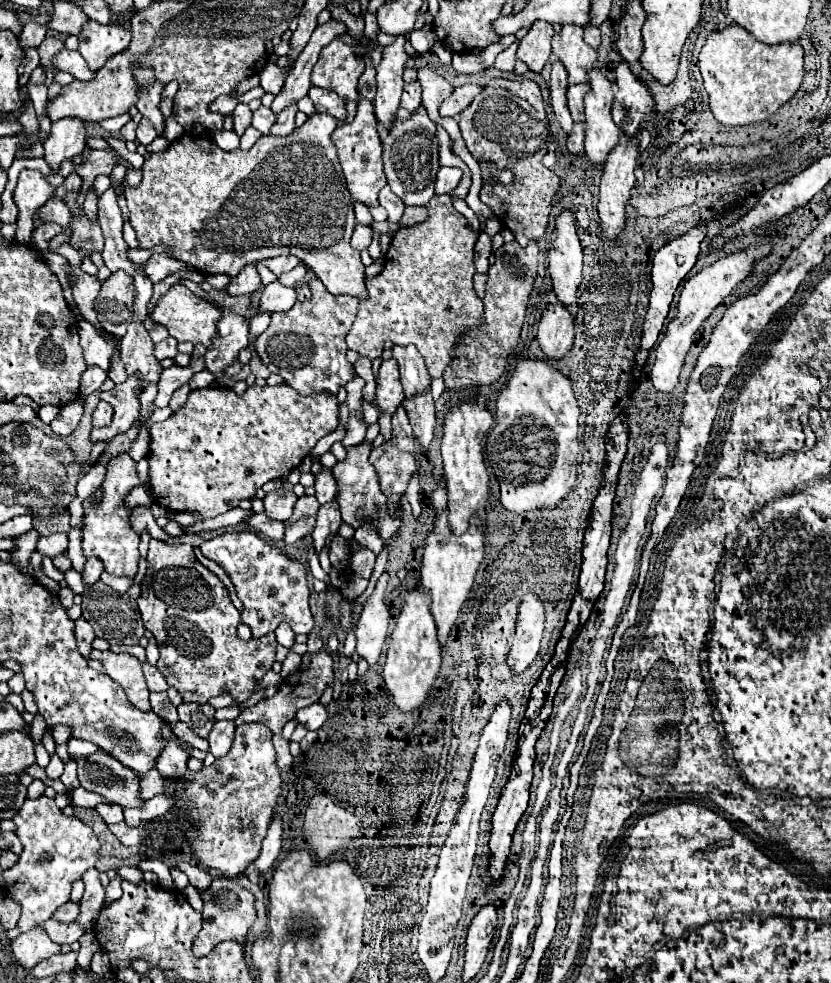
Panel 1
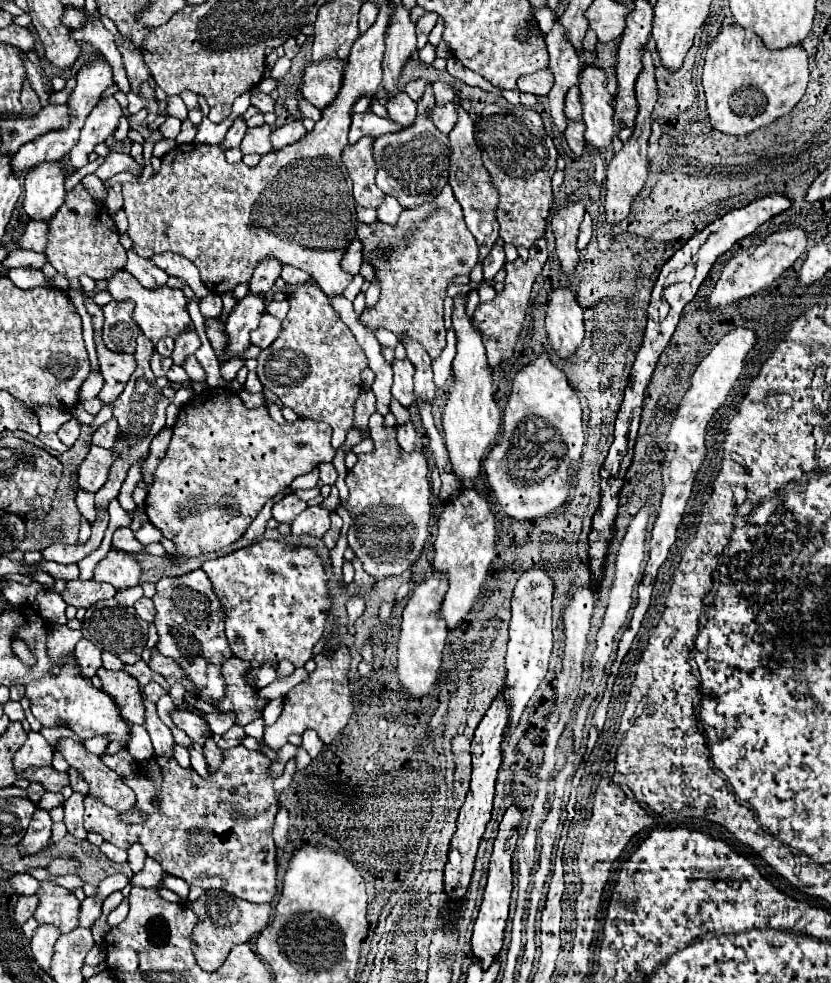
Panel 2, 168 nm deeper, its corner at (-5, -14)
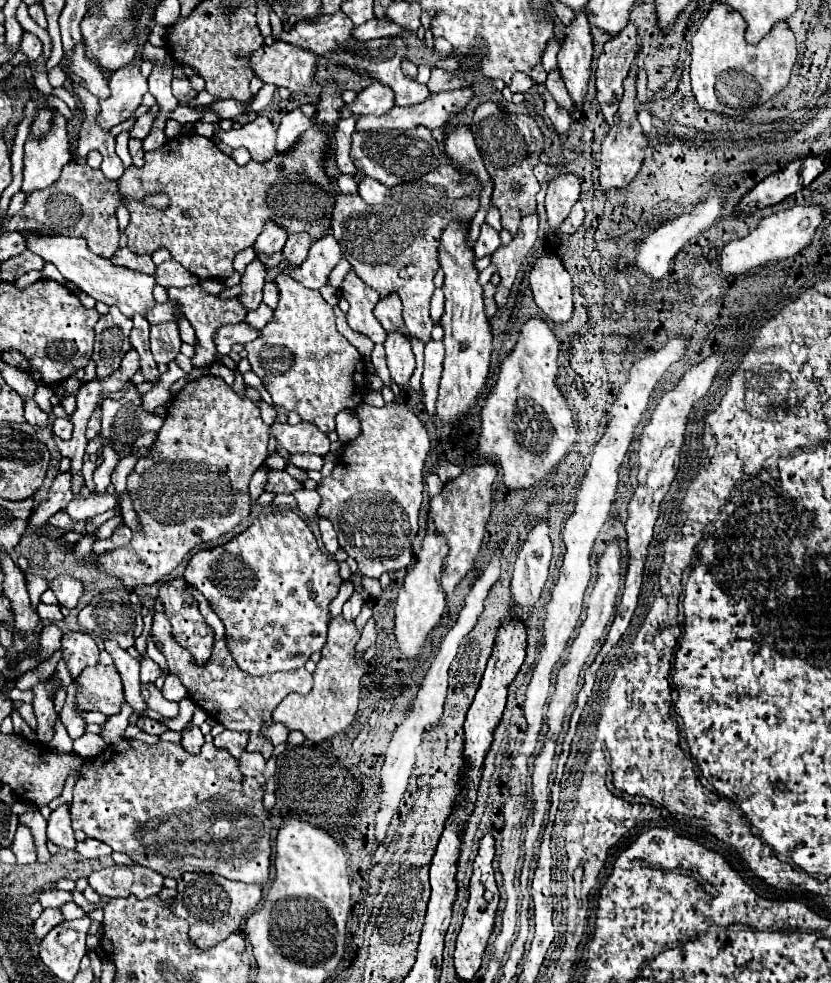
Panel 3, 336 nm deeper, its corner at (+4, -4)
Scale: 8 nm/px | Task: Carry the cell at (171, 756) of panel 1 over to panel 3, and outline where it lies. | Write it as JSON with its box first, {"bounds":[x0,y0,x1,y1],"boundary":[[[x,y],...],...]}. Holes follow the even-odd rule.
{"bounds":[104,640,146,714],"boundary":[[[106,640],[104,642],[106,652],[114,658],[114,664],[122,676],[122,684],[124,684],[124,694],[126,694],[126,702],[132,704],[134,712],[140,714],[142,710],[146,710],[146,704],[140,698],[140,662],[136,658],[132,658],[126,650],[122,650],[116,642]]]}

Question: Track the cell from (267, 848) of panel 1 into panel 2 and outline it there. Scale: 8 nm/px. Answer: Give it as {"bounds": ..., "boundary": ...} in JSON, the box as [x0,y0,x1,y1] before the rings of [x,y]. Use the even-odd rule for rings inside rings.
{"bounds":[273,808,287,850],"boundary":[[[279,808],[279,812],[277,812],[275,828],[273,828],[273,838],[275,838],[277,848],[283,850],[285,844],[287,844],[287,810],[285,808]]]}

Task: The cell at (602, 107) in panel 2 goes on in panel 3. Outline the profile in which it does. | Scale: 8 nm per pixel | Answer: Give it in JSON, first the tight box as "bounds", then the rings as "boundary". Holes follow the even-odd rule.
{"bounds":[558,12,592,106],"boundary":[[[576,12],[572,26],[564,30],[562,48],[558,52],[558,68],[572,100],[580,106],[584,102],[592,64],[592,36],[588,14]]]}

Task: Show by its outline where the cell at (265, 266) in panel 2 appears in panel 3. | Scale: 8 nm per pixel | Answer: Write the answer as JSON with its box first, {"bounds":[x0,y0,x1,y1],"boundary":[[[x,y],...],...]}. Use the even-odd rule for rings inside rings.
{"bounds":[254,222,288,254],"boundary":[[[266,222],[262,234],[258,236],[254,250],[256,254],[272,254],[272,252],[280,252],[284,248],[288,240],[288,232],[276,224],[276,222]]]}

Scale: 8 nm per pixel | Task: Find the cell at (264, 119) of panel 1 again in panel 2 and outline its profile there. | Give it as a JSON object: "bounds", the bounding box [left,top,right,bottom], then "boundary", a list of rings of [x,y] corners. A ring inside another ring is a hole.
{"bounds":[271,122,307,150],"boundary":[[[287,122],[281,128],[273,128],[273,132],[271,132],[271,144],[273,144],[275,150],[279,150],[279,148],[283,148],[287,144],[293,144],[293,142],[301,140],[305,134],[307,132],[305,132],[305,128],[303,128],[301,122]]]}

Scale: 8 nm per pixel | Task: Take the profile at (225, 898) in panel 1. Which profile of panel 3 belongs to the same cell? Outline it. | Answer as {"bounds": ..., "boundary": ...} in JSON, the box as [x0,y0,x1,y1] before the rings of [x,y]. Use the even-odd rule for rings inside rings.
{"bounds":[170,872,262,950],"boundary":[[[186,872],[176,882],[178,882],[178,888],[176,888],[178,894],[170,910],[190,924],[190,940],[200,950],[208,950],[218,942],[222,942],[224,938],[228,938],[232,932],[238,932],[242,920],[246,920],[258,908],[262,898],[260,886],[240,884],[216,874]]]}

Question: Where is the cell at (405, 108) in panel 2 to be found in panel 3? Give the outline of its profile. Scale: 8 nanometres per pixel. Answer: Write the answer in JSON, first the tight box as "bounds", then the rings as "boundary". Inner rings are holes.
{"bounds":[340,82,394,118],"boundary":[[[372,82],[364,92],[356,96],[352,104],[346,104],[340,110],[340,118],[350,118],[350,116],[382,116],[394,106],[394,94],[388,86],[382,86],[378,82]]]}

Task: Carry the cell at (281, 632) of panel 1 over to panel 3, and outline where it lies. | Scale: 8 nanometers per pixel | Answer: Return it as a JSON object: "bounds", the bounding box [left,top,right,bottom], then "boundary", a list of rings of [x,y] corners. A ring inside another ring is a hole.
{"bounds":[154,586,312,758],"boundary":[[[188,586],[188,592],[196,598],[200,614],[204,616],[204,620],[208,622],[208,626],[212,626],[212,630],[214,630],[214,648],[212,648],[212,654],[210,654],[208,662],[206,662],[204,666],[192,662],[192,656],[190,656],[184,648],[178,650],[178,648],[166,646],[166,638],[164,638],[164,636],[156,636],[156,638],[154,638],[154,644],[156,644],[156,646],[158,646],[158,644],[162,646],[160,650],[162,650],[162,654],[166,656],[168,666],[170,666],[170,660],[172,660],[172,668],[178,670],[178,676],[182,678],[182,684],[188,688],[190,698],[192,698],[192,702],[194,702],[196,706],[200,706],[212,720],[216,720],[218,724],[222,724],[226,730],[246,732],[246,734],[250,736],[250,738],[248,738],[248,744],[246,744],[246,752],[260,752],[264,758],[270,758],[274,746],[272,746],[272,742],[270,742],[268,738],[264,738],[262,730],[272,724],[272,710],[274,710],[288,694],[292,694],[292,692],[296,692],[296,694],[308,694],[308,692],[312,690],[312,674],[310,674],[306,668],[296,668],[296,670],[274,672],[274,674],[266,674],[266,676],[250,676],[250,674],[246,674],[244,670],[240,670],[238,666],[234,668],[234,658],[232,658],[232,654],[230,654],[230,650],[228,650],[228,646],[226,646],[226,630],[224,630],[224,624],[220,622],[220,618],[218,618],[218,616],[214,614],[214,610],[210,608],[208,600],[206,600],[198,590],[194,590],[192,586]]]}

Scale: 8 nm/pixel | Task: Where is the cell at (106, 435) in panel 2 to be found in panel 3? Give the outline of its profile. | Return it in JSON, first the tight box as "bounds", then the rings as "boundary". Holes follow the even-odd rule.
{"bounds":[86,408,100,440],"boundary":[[[96,408],[96,410],[94,410],[94,414],[92,414],[92,418],[88,420],[86,438],[88,438],[88,440],[92,440],[92,438],[96,438],[98,434],[100,434],[100,408]]]}

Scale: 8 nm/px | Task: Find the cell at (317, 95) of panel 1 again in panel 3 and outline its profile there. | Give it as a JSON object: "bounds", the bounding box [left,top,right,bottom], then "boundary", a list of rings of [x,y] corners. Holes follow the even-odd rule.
{"bounds":[356,88,474,130],"boundary":[[[470,88],[452,90],[452,92],[438,92],[428,98],[428,102],[416,104],[416,106],[394,106],[384,116],[360,116],[356,122],[356,130],[384,130],[384,128],[396,128],[396,130],[412,130],[416,126],[426,126],[428,130],[442,128],[450,122],[452,116],[462,112],[468,102],[472,100],[474,92]]]}

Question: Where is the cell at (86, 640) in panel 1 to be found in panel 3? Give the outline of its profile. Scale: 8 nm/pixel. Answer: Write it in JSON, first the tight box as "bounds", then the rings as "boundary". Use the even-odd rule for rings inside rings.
{"bounds":[62,632,98,678],"boundary":[[[68,632],[62,636],[62,658],[68,664],[70,676],[76,678],[86,666],[98,662],[98,644],[90,634],[84,632]]]}

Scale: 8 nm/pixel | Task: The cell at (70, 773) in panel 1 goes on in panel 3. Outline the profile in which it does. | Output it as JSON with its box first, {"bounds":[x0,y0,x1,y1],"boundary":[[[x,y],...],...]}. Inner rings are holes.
{"bounds":[48,806,74,850],"boundary":[[[60,806],[52,816],[48,818],[48,840],[60,848],[74,850],[74,830],[70,826],[70,812],[68,806]]]}

